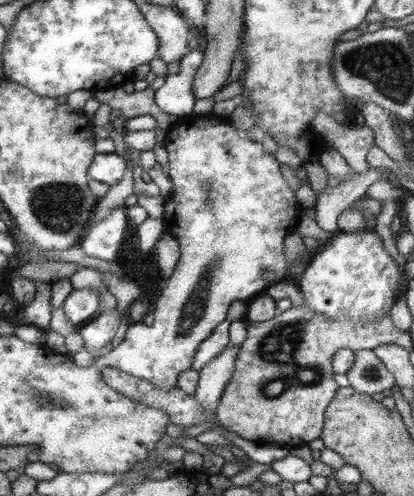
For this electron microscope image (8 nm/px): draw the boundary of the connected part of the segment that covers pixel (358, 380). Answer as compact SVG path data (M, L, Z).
M357 349L353 354L353 364L344 375L355 392L370 395L394 386L393 375L372 350Z

